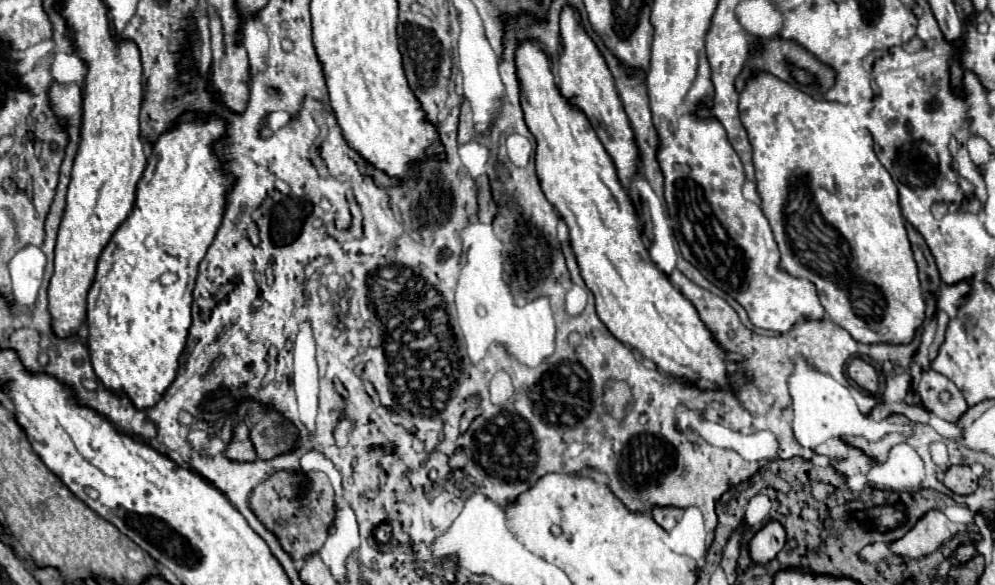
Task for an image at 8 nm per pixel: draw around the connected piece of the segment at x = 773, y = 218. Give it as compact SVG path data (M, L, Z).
M761 74L747 82L745 90L739 98L739 112L741 122L749 134L749 142L753 146L753 166L757 176L757 190L761 196L761 208L773 228L775 242L781 252L781 268L787 270L791 276L803 276L811 280L817 286L821 304L827 312L827 316L841 328L845 328L857 342L861 344L909 344L917 332L917 328L925 320L925 298L921 292L921 282L917 274L917 264L913 262L913 250L909 246L907 230L905 230L905 218L901 210L901 202L897 198L897 186L893 184L889 172L881 166L873 152L873 138L869 130L861 128L859 124L853 124L845 112L843 106L837 102L821 102L813 96L797 90L795 86L777 80L771 74Z

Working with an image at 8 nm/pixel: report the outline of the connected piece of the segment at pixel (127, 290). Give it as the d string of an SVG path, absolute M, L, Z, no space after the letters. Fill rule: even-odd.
M187 114L175 130L159 136L143 178L137 184L135 206L105 246L87 294L89 354L93 370L107 390L129 398L137 410L147 410L157 398L161 398L161 394L165 394L165 390L169 390L169 382L177 376L177 358L181 358L181 350L185 350L197 266L221 224L225 194L231 184L229 174L217 168L219 162L211 152L211 144L223 136L223 130L223 122L217 118L203 122L195 120L193 114ZM165 272L173 272L177 280L173 284L163 284L161 276Z

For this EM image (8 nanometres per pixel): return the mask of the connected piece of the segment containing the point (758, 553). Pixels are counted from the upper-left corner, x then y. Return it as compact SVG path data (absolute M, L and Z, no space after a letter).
M769 522L761 532L755 534L755 538L749 542L751 558L759 564L771 562L777 552L785 546L785 530L779 522Z

